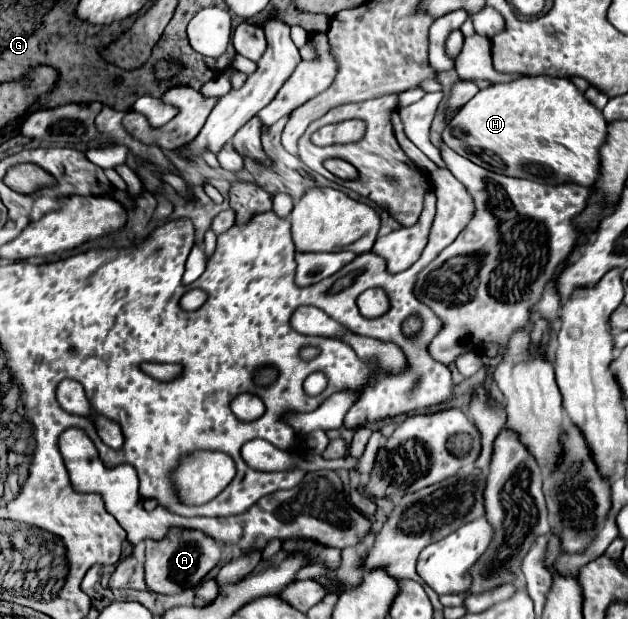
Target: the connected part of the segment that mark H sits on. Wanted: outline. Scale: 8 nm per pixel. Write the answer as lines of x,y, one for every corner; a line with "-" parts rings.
521,76
505,84
491,84
479,90
445,126
443,142
457,154
469,158
481,168
505,176
527,178
549,186
579,184
591,186
599,176
599,148
605,142
607,122
591,102
575,88
569,78

